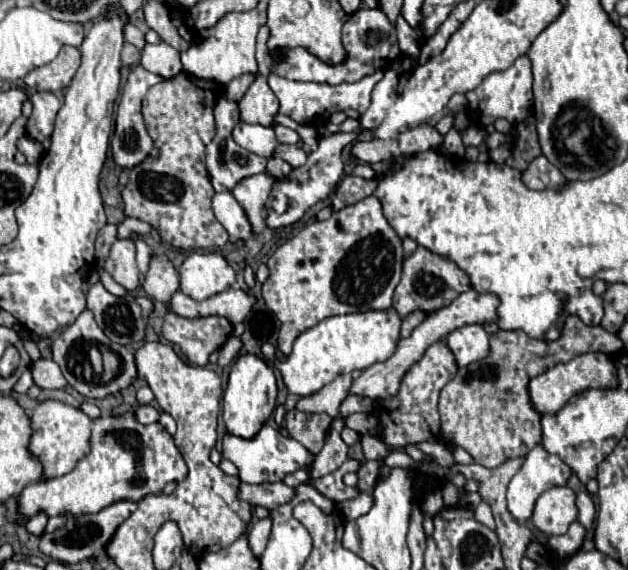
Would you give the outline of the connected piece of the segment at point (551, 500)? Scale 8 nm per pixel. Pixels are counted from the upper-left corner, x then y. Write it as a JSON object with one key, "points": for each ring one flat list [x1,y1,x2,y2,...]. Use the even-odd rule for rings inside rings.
{"points":[[554,486,538,500,532,514,532,524,544,534,566,534,568,526,578,520,576,494,568,486]]}

